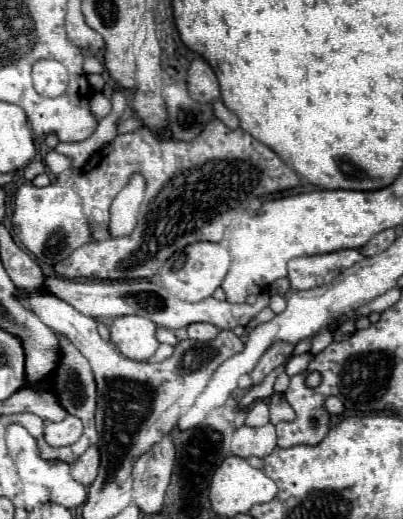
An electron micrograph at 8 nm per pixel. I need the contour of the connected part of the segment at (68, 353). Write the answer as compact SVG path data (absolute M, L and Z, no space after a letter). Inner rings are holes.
M61 336L61 350L63 350L63 356L59 360L59 368L55 370L55 374L51 376L51 384L55 386L55 392L63 404L63 408L67 408L69 414L77 416L83 420L83 426L85 426L85 432L83 436L79 438L77 444L73 446L51 448L51 446L45 446L45 444L39 444L39 448L45 448L45 456L59 456L61 460L67 460L67 462L73 462L75 458L79 458L89 446L95 446L97 444L97 430L95 430L95 380L93 380L93 372L91 372L91 366L87 364L87 358L67 340Z

